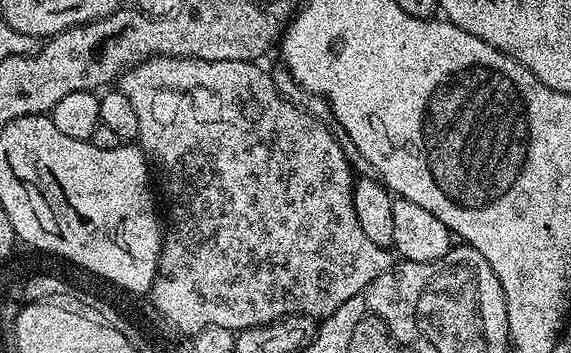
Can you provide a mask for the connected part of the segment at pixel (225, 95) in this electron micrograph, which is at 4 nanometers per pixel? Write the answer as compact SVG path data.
M152 55L141 63L133 64L120 77L120 89L124 93L124 97L128 97L128 101L132 101L132 109L136 112L136 118L140 120L140 133L136 140L137 146L142 148L147 160L152 164L153 170L157 174L158 171L162 174L162 187L166 190L167 211L164 211L162 252L160 253L158 272L154 278L154 285L150 288L148 295L161 318L166 323L170 322L169 326L173 330L182 332L187 336L193 337L196 333L200 333L200 329L208 329L208 325L221 325L223 329L237 333L256 325L275 323L277 319L283 319L285 315L309 315L311 319L321 321L326 316L336 313L336 309L340 309L340 305L344 305L344 301L348 301L348 297L356 297L356 293L360 293L372 281L376 281L376 277L380 277L380 273L389 271L396 262L395 256L387 248L376 245L376 241L368 241L368 237L364 237L364 229L360 229L360 221L357 220L356 209L354 208L356 174L354 175L353 169L350 168L350 159L346 156L345 149L338 144L337 137L320 120L313 119L308 112L301 111L294 103L289 103L278 92L278 87L270 80L269 73L261 71L258 66L259 64L254 61L248 63L244 61L204 61L203 59L177 59L171 55Z

